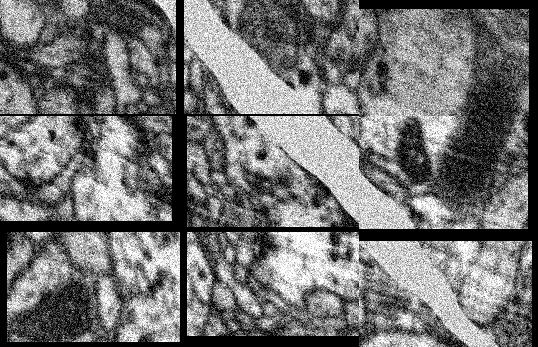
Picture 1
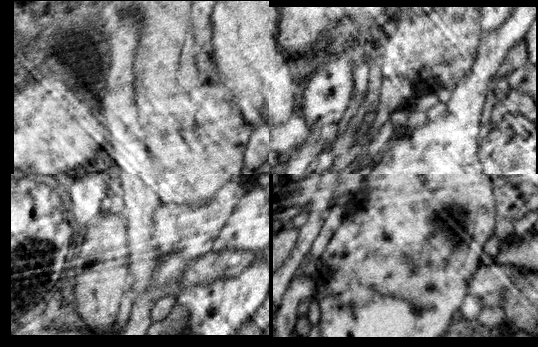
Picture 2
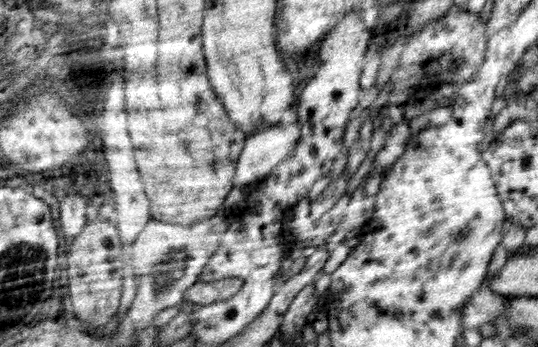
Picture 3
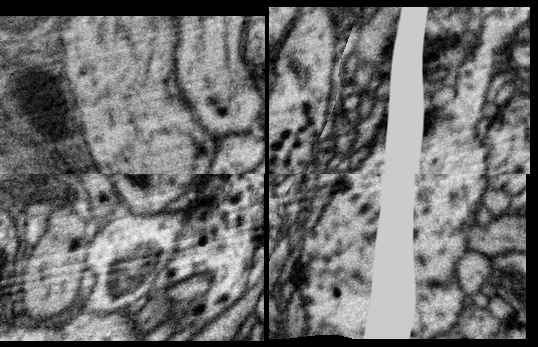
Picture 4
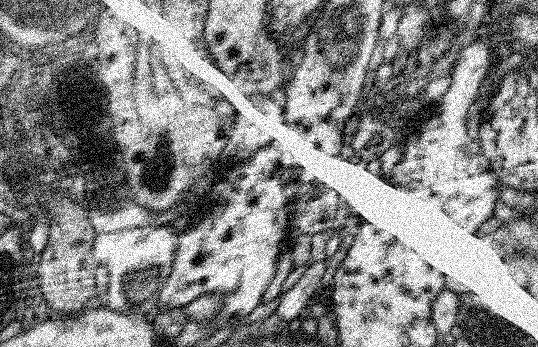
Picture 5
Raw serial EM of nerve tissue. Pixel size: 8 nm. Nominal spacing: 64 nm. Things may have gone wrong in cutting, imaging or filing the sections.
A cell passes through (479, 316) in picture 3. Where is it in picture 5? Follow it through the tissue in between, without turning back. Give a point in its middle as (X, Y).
(445, 311)

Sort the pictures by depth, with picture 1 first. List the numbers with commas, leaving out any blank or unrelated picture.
1, 5, 4, 3, 2

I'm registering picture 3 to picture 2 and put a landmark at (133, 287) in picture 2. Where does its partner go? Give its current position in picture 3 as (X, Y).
(129, 300)

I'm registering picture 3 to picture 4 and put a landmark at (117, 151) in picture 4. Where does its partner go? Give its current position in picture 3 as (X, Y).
(152, 136)

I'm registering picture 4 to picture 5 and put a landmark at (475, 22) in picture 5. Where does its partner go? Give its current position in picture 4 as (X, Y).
(467, 41)

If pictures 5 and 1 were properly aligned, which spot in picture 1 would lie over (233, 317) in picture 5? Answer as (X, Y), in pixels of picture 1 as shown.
(304, 314)

